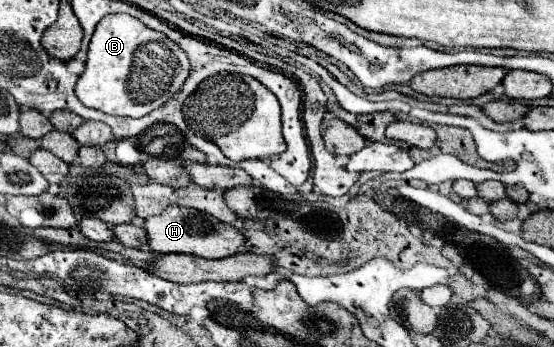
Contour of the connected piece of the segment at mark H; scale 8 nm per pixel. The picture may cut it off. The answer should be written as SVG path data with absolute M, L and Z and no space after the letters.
M171 205L161 215L149 217L145 221L145 231L149 247L155 253L189 253L205 259L223 259L243 249L245 243L243 233L233 225L223 223L213 215L195 209L185 209L179 205Z

